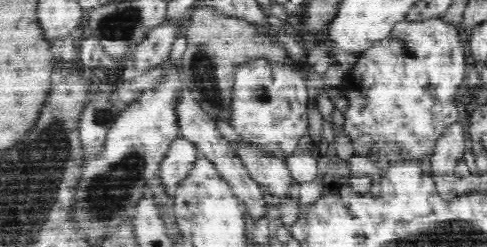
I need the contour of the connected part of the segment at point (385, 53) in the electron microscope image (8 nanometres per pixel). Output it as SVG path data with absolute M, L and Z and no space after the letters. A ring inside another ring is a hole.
M440 18L397 22L389 36L377 40L362 54L357 56L353 68L344 74L340 86L345 92L343 96L348 100L348 108L344 112L344 131L353 140L355 156L364 156L376 162L374 179L390 161L411 160L419 163L423 156L433 156L439 136L445 134L453 122L460 122L455 92L464 85L469 66L465 63L459 28Z

